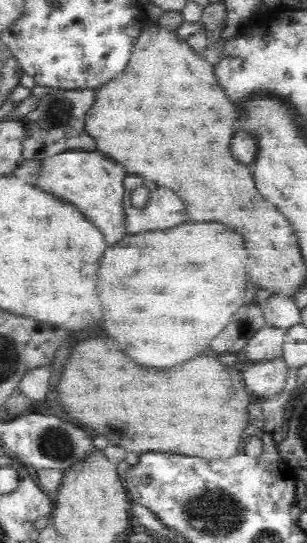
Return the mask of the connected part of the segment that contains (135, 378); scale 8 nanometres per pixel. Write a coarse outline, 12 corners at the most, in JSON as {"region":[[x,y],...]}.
{"region":[[72,348],[56,392],[127,452],[224,460],[250,395],[210,356],[132,364]]}

